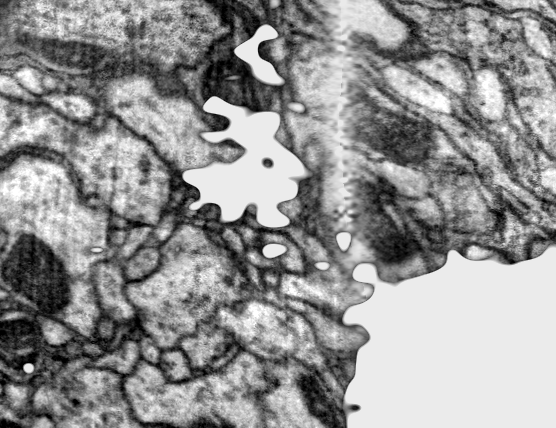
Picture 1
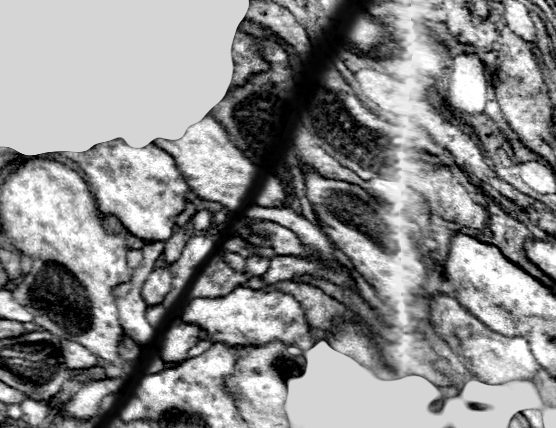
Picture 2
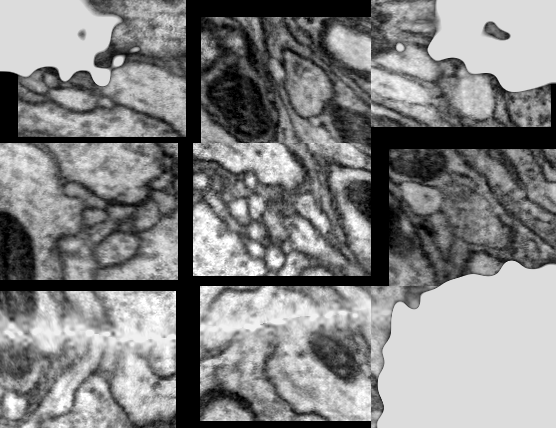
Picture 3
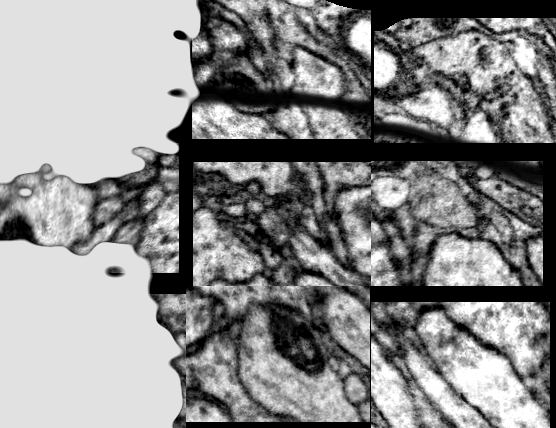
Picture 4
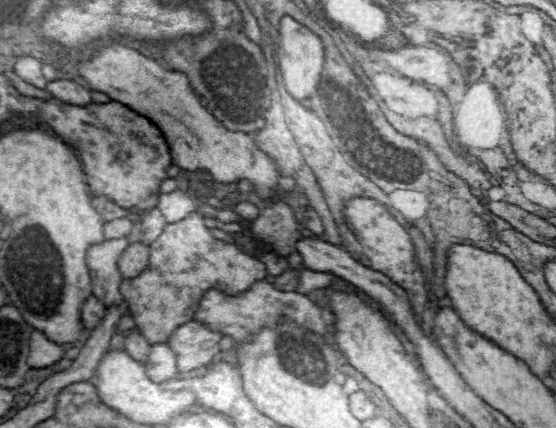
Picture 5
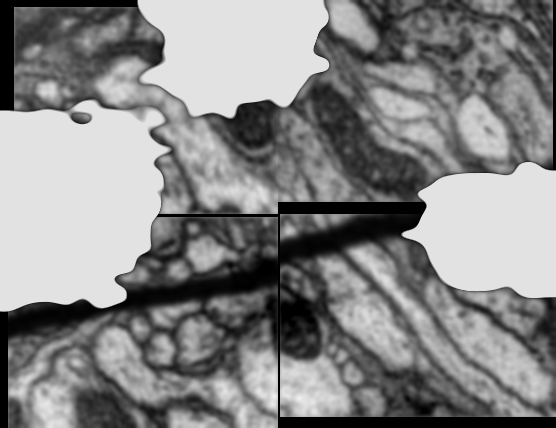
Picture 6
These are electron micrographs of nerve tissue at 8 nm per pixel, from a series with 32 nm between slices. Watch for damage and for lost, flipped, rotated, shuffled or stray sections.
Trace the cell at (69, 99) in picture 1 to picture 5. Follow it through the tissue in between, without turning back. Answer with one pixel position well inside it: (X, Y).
(69, 92)

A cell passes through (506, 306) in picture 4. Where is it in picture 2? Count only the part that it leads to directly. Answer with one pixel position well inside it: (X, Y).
(491, 289)

